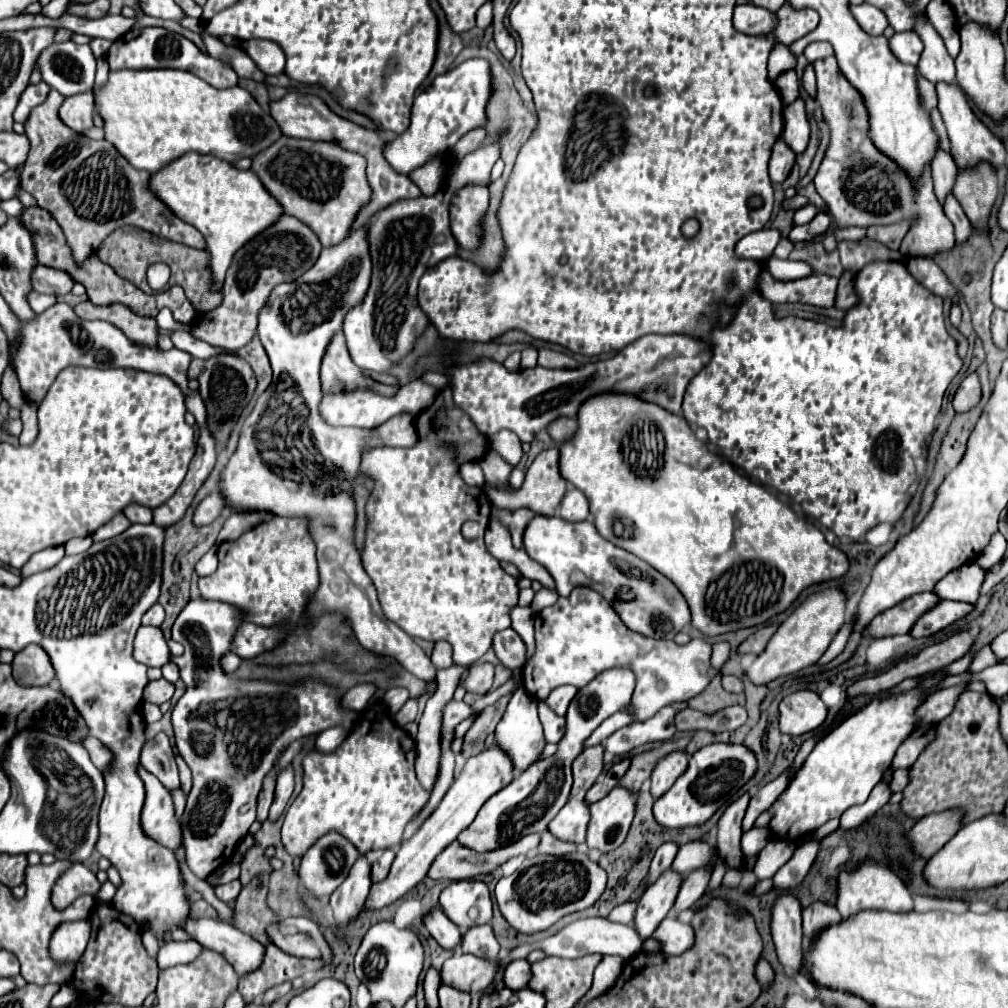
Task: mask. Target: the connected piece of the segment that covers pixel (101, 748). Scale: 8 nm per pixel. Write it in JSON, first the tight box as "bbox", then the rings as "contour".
{"bbox":[84,738,114,772],"contour":[[[86,738],[84,740],[84,746],[88,748],[88,752],[90,752],[90,760],[92,760],[92,764],[100,770],[100,772],[104,772],[104,770],[108,770],[108,766],[112,764],[112,758],[114,758],[114,754],[98,740],[98,738]]]}

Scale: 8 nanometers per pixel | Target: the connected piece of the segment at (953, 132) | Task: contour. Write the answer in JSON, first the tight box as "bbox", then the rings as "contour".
{"bbox":[936,82,1006,168],"contour":[[[956,82],[952,84],[936,84],[936,92],[938,92],[938,110],[944,118],[946,130],[948,130],[948,138],[952,142],[952,158],[964,168],[964,166],[972,166],[980,160],[986,160],[990,164],[1004,166],[1006,164],[1006,148],[1002,144],[1002,140],[998,136],[994,136],[988,126],[976,116],[976,112],[970,106],[968,96],[960,90],[960,86]]]}

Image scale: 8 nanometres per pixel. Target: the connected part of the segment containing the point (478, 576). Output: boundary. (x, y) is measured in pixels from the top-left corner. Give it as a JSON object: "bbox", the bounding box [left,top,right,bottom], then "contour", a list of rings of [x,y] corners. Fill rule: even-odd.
{"bbox":[360,390,518,666],"contour":[[[442,390],[434,406],[418,416],[416,430],[418,444],[414,448],[378,448],[362,456],[360,472],[376,478],[374,492],[366,506],[368,534],[362,550],[362,564],[378,590],[378,600],[388,620],[398,624],[408,636],[450,642],[454,648],[454,664],[470,666],[486,654],[494,634],[510,626],[508,610],[518,602],[518,578],[500,568],[498,560],[486,550],[482,538],[466,540],[462,536],[462,524],[466,520],[486,524],[490,516],[490,500],[484,490],[464,484],[462,496],[462,478],[458,474],[462,462],[480,460],[488,452],[488,440],[476,430],[472,420],[454,406],[450,390]],[[442,442],[456,444],[456,456],[442,448]]]}

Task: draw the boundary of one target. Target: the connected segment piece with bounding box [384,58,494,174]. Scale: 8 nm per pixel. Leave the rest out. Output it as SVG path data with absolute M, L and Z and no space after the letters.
M470 58L454 70L438 76L424 92L420 92L412 106L410 128L396 136L384 150L388 164L398 174L410 174L412 170L428 164L430 160L452 152L456 142L474 128L484 128L488 122L486 106L494 94L490 62L484 58Z

